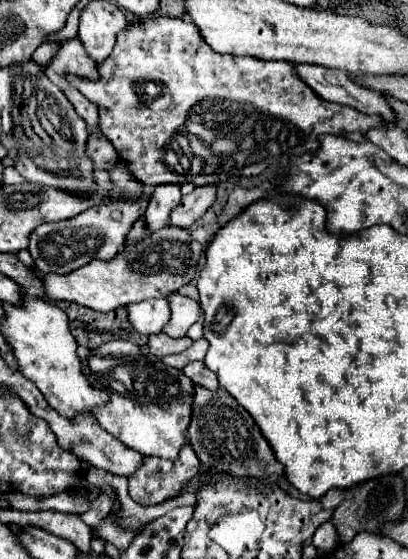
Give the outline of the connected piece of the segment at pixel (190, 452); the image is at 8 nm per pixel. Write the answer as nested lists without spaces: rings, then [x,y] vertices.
[[[186,443],[180,449],[180,457],[176,461],[168,461],[168,459],[160,459],[160,457],[144,457],[142,465],[128,477],[128,493],[136,503],[140,503],[144,507],[158,505],[172,497],[178,497],[182,493],[184,485],[192,477],[196,477],[198,471],[200,471],[200,461],[198,461],[192,445]]]

